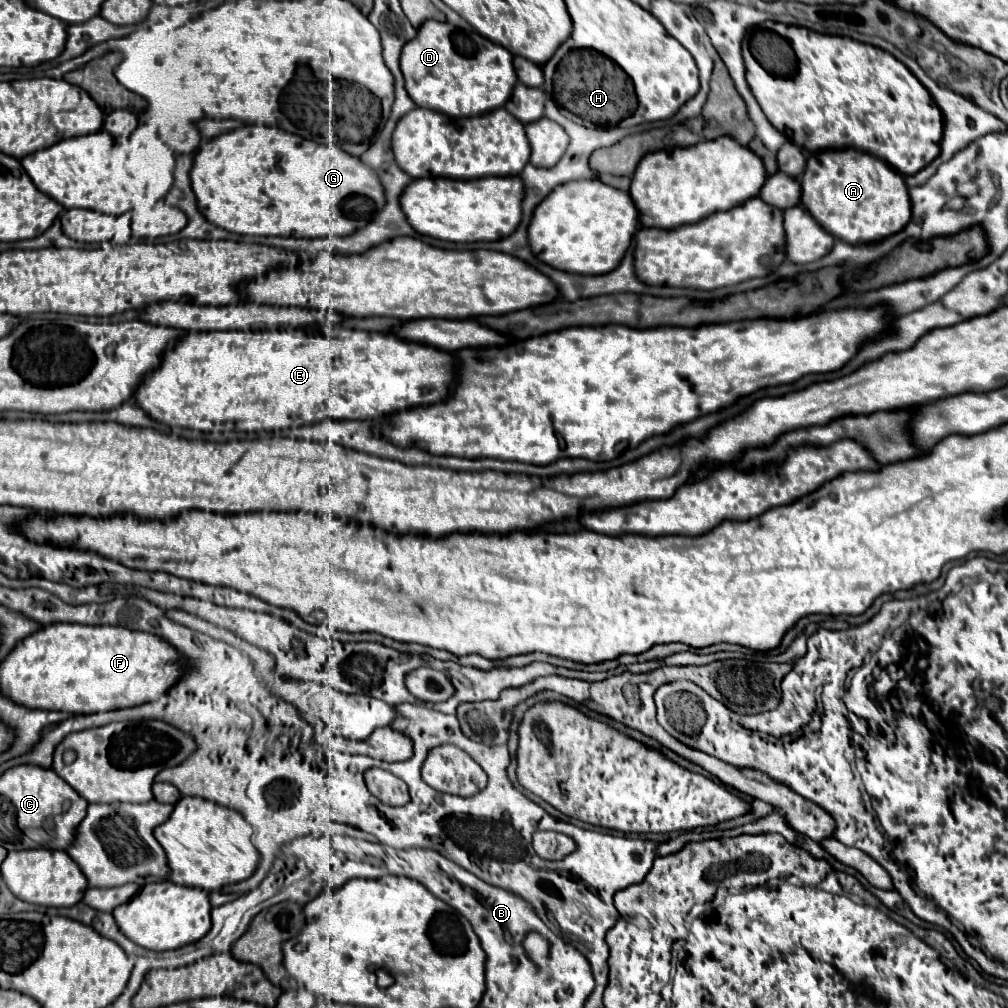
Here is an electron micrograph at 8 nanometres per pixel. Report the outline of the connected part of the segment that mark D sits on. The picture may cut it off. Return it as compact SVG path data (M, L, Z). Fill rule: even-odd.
M428 20L418 28L418 36L404 46L400 68L414 104L448 114L450 118L480 116L502 108L518 82L512 54L506 48L490 42L476 30L464 32L450 22L438 20Z

